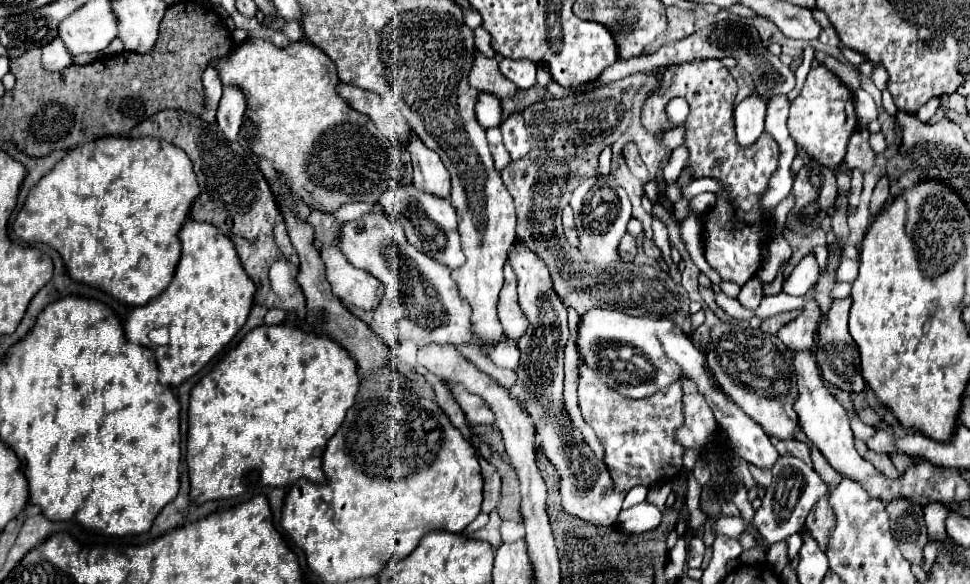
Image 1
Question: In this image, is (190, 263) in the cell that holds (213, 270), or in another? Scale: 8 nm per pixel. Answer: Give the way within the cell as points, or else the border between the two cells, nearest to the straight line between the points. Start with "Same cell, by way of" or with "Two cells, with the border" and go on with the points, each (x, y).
Same cell, by way of (205, 280), (187, 280)

